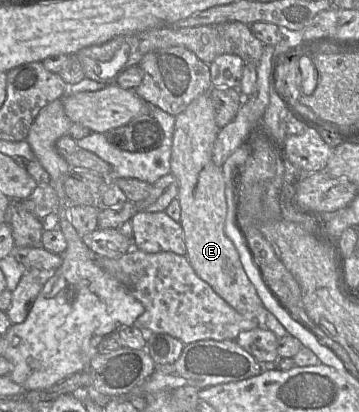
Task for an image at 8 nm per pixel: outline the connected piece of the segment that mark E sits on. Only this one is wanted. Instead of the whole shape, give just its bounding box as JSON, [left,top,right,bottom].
[170,90,266,318]

